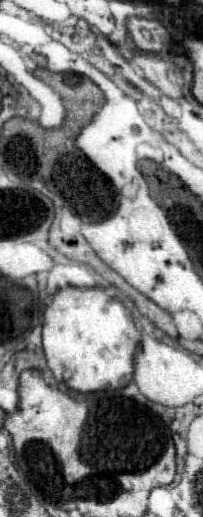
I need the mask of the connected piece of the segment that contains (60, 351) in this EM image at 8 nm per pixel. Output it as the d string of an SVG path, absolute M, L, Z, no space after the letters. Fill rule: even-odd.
M63 288L53 296L53 302L45 308L43 320L43 348L47 356L47 364L55 378L63 380L71 390L89 394L99 390L119 390L125 388L133 380L135 370L135 354L141 342L141 332L135 322L129 318L127 308L109 296L103 288Z

